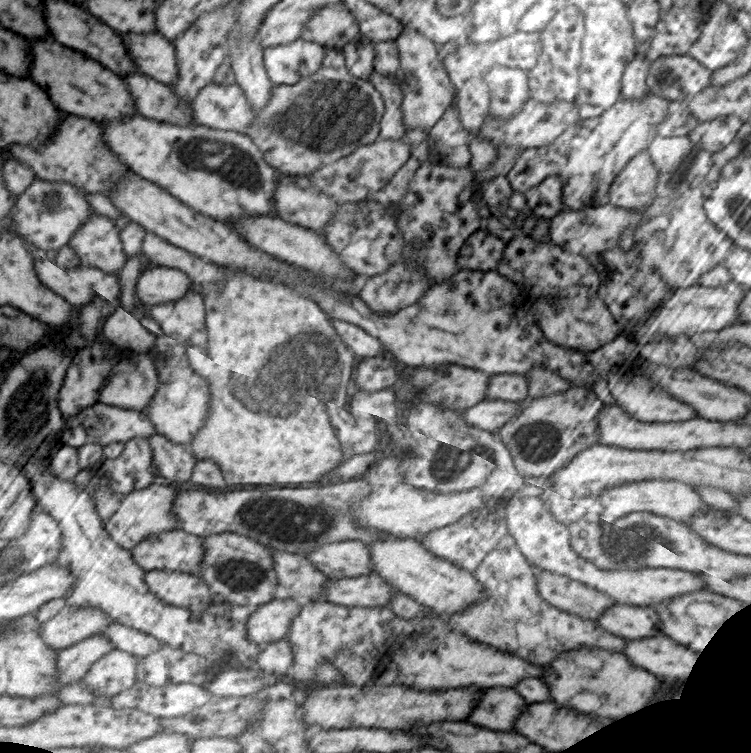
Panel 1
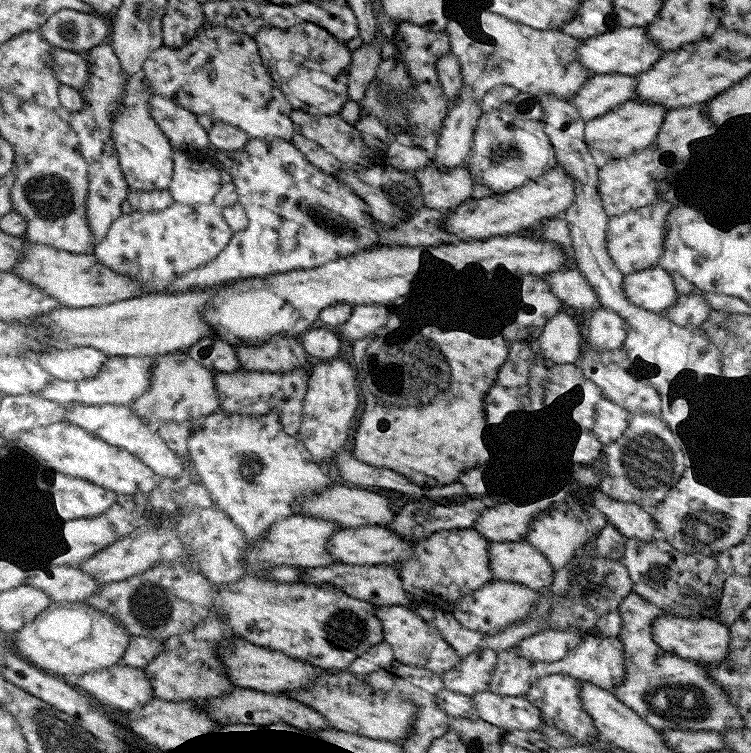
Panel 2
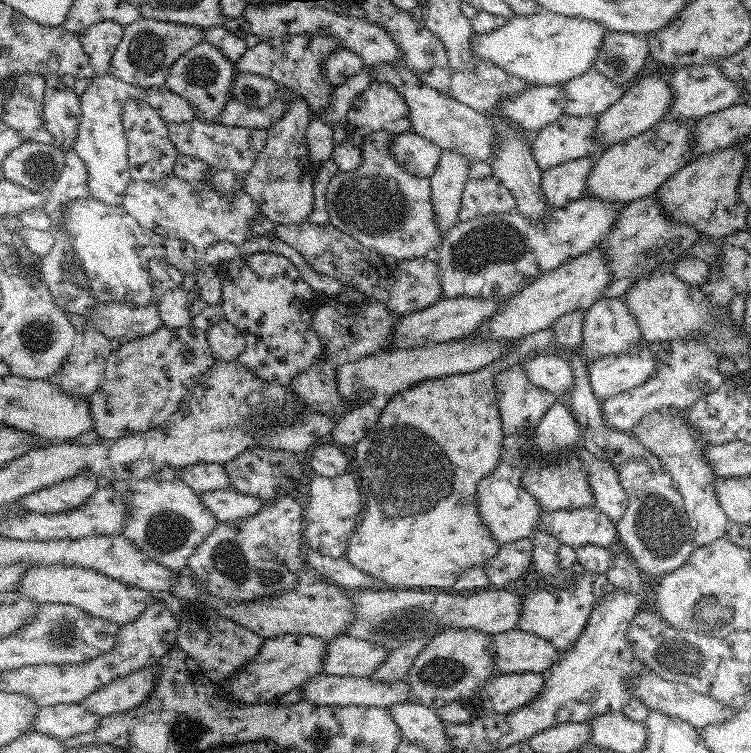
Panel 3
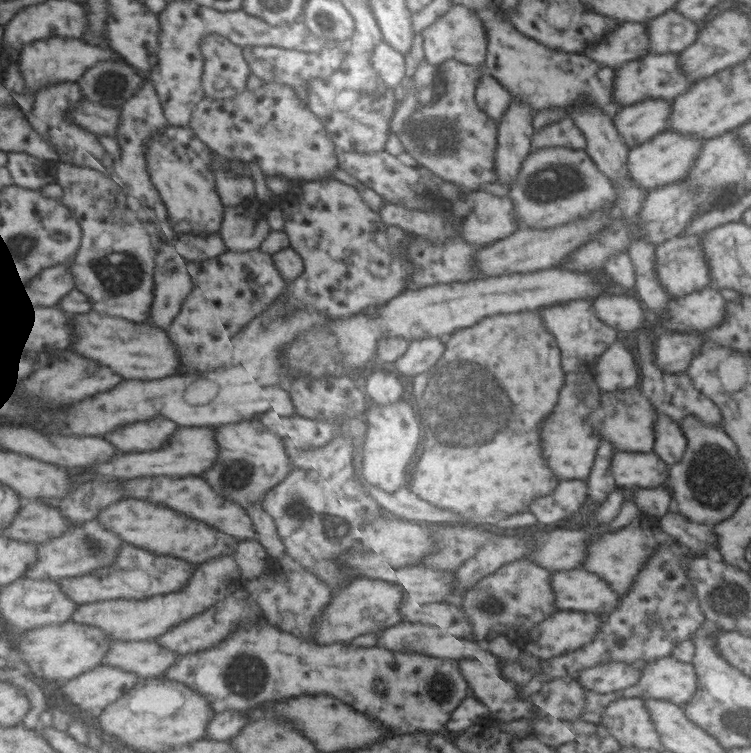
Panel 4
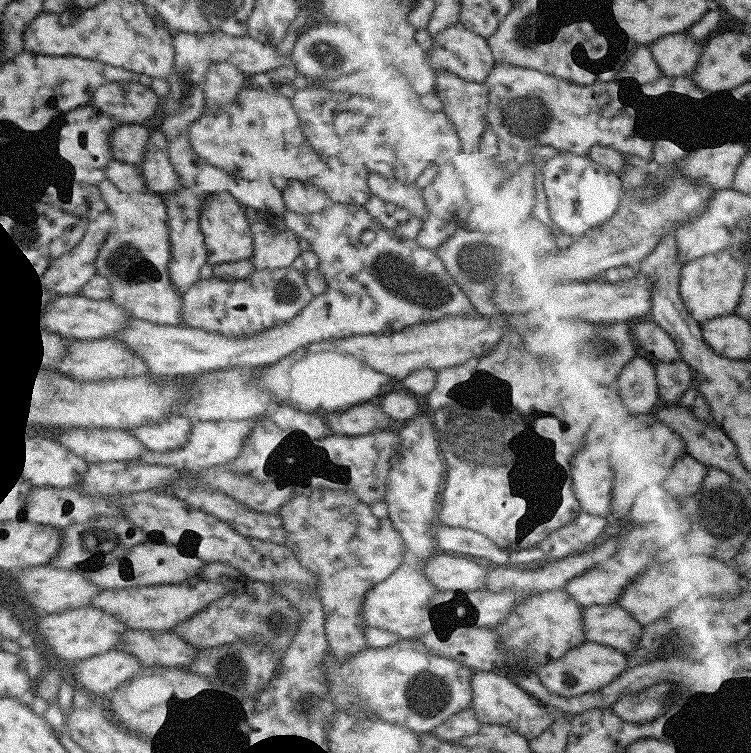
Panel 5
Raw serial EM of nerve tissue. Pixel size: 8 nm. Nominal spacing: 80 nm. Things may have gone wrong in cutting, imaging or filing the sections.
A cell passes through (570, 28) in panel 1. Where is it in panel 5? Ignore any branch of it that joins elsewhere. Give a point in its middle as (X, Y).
(223, 82)

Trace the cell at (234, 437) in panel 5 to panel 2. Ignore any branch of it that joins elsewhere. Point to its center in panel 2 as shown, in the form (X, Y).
(122, 380)

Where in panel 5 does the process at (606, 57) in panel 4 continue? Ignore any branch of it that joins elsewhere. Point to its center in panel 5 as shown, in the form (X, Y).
(639, 68)

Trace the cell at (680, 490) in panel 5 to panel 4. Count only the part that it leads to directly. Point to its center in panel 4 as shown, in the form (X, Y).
(669, 445)

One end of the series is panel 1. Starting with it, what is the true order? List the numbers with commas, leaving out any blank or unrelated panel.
1, 3, 4, 2, 5

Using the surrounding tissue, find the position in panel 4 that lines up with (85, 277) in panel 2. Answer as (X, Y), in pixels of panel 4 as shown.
(159, 350)

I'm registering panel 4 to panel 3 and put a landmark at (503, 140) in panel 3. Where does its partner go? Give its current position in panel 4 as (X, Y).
(574, 79)

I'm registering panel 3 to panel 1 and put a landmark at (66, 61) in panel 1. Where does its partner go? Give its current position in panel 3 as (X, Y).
(638, 150)

